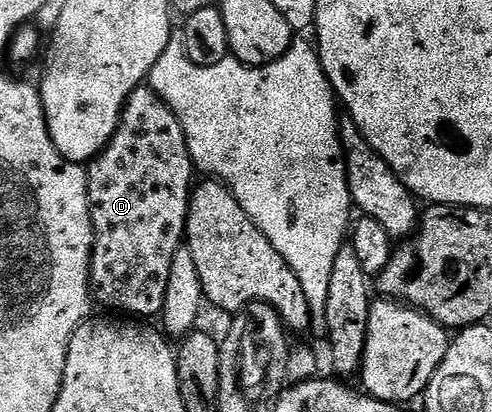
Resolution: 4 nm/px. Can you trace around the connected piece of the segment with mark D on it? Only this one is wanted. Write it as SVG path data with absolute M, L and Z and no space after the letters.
M141 86L129 94L107 149L86 165L86 169L89 214L95 231L95 250L91 255L94 299L131 318L158 317L163 311L165 290L169 287L173 254L177 254L185 240L187 211L193 191L193 165L181 122L151 87Z

